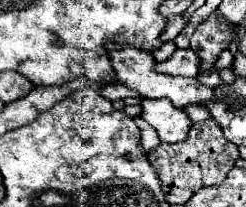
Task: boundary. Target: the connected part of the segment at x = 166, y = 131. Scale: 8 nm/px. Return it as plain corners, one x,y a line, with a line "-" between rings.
142,99
140,105
142,105
140,117
158,131
160,141
178,143
178,141
186,139
192,121
182,109
174,107
166,99
152,99
152,101

